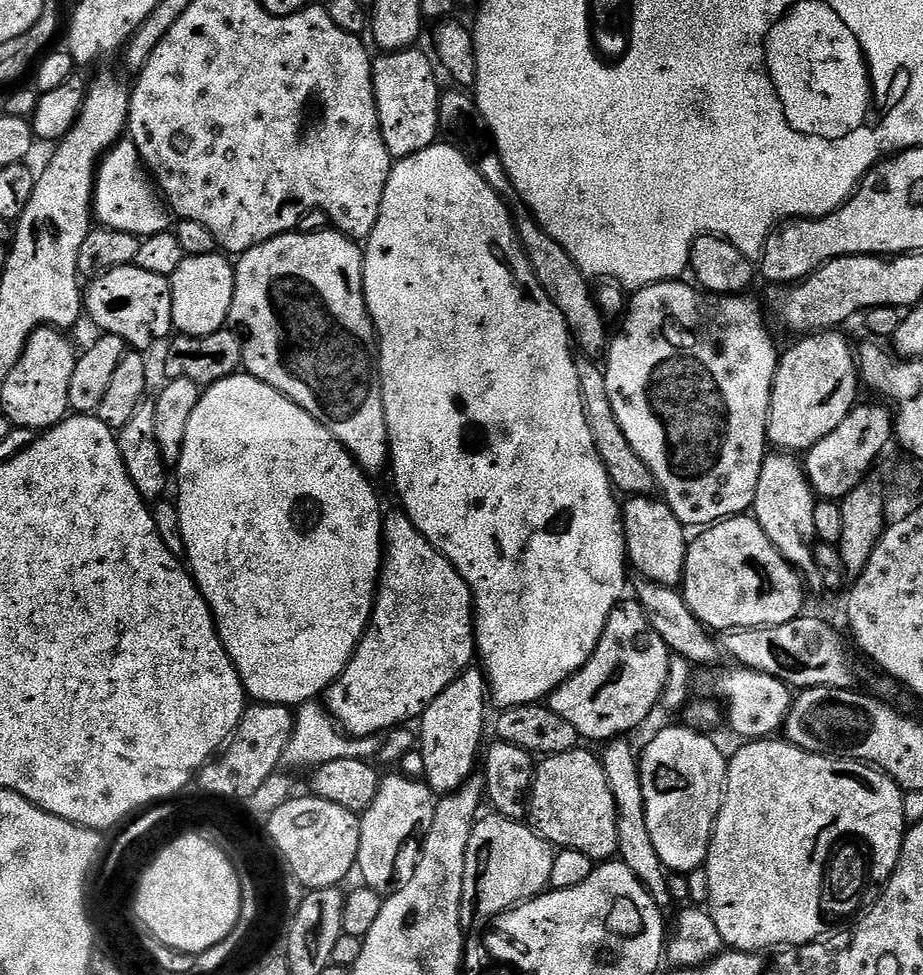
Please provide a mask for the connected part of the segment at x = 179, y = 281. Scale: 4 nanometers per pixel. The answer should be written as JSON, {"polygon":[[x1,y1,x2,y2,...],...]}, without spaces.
{"polygon":[[224,254,185,256,182,266,172,275,172,327,182,336,205,336,227,325,230,302,234,302,233,261]]}

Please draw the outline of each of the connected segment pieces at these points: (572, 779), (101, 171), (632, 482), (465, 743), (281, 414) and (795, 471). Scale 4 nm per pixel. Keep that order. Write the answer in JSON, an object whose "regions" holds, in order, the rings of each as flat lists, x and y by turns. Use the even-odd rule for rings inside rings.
{"regions":[[[577,746,562,754,543,757,535,765,526,816,531,827,557,849,578,850,593,862,608,862,618,853,618,818,614,810,614,794,610,794,610,782,606,782,606,770,600,765,599,755,584,748,587,747]],[[121,138,104,153,96,169,96,187,92,193,94,216,103,227,134,234,141,238,169,231,169,209,155,183,150,179,131,138]],[[581,355,576,361,578,378,580,379,580,393,586,414,586,426,590,426,590,434,594,438,594,446,598,450,598,458,606,466,606,474,610,478,613,489,617,493,632,496,646,496,653,491,654,481,650,474,650,466,634,454,634,446,626,442,626,434,622,434,622,426,618,426,618,418,614,418,614,406,610,406,610,394,606,394,604,370,591,356]],[[476,670,467,671,454,678,454,682,450,682,450,686,446,686,446,690,442,690,442,694,438,694,438,698,434,698,423,716,419,717,418,749,425,763,423,779,433,793,455,792,473,775,475,768,472,767,475,764,477,767,481,755,480,743,484,740,484,711,488,708,488,695,488,685,483,675]],[[247,374,227,376,201,391,198,406,194,406,190,422,186,422,186,438,175,464,174,500,184,539,186,564,210,606,216,633,220,635,226,654,238,670,245,693,261,704,285,706,299,706,307,700,323,697,342,670,346,670,354,650,360,644,372,617,376,590,380,586,380,565,384,562,384,516,380,512,376,488,368,481,371,480,369,473,357,466,356,459,337,442,330,430,326,430,326,426,322,426,322,422,274,390,274,386]],[[772,450,765,455,751,511,762,526,766,538,770,538,782,558,786,558,786,562,801,574,816,572,815,547,818,541,814,530,814,506,817,502,818,497,804,473,803,463,793,453]]]}

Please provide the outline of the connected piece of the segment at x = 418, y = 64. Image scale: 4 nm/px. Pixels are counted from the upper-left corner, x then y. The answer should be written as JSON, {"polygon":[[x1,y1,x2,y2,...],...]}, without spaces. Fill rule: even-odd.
{"polygon":[[413,46,403,48,401,52,386,52,372,61,372,85,380,133,393,161,426,150,431,144,437,143,440,132,438,106,442,85,436,81,437,69,433,57,427,51,419,52,418,49]]}

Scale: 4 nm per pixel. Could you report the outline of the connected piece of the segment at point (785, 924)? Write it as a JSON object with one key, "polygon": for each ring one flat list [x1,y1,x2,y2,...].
{"polygon":[[765,738,741,743,736,753,731,753,728,761,728,784,724,788,724,801,712,831,712,845,708,851,708,858,704,865,706,874,710,878,710,898,708,904,714,922,718,926,718,934,722,934,725,945,737,952,758,952,765,950,780,950,785,946,809,944,819,936,825,935,825,921,820,911,820,891,824,881,824,866,828,862,838,842,845,838,859,838,866,845,870,853,870,876,877,885,883,886,894,874,900,864,900,851,904,845,906,821,904,818,904,792,899,784,895,784,885,772,874,768,870,764,862,764,859,760,841,760,831,756,823,756,817,752,807,752,796,744,789,744,784,738]]}

